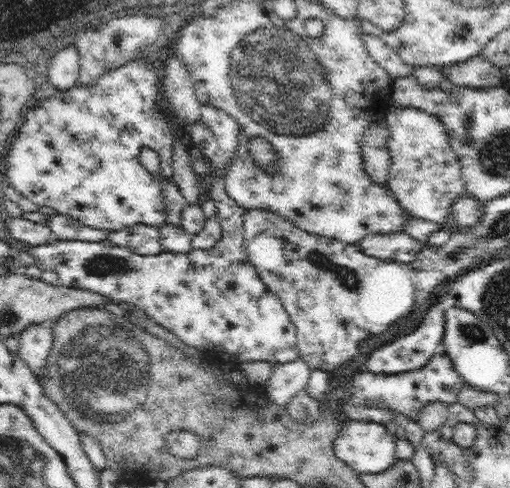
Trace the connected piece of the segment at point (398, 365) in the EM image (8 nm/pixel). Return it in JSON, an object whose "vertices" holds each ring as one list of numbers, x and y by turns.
{"vertices":[[437,302,435,307,428,309,421,324,406,336,401,336,393,343,375,349,367,361,369,373,397,374,423,367,435,354,441,352,441,343,444,336,445,311]]}

